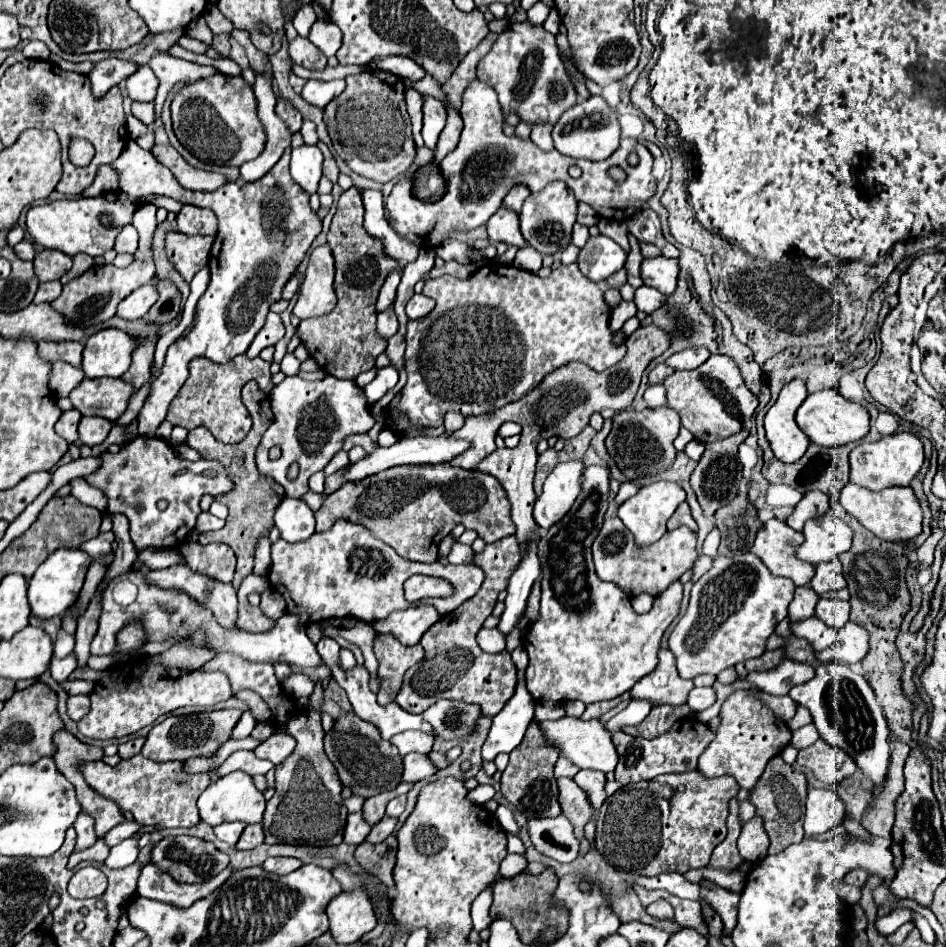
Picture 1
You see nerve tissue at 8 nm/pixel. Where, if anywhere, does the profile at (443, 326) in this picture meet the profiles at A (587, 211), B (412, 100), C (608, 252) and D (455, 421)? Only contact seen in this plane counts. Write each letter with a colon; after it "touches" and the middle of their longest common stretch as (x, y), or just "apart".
A: apart
B: apart
C: touches (592, 279)
D: touches (452, 411)

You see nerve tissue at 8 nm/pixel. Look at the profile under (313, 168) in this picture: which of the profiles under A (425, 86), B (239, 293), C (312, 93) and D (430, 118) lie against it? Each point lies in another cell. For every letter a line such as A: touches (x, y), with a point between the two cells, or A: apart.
A: apart
B: touches (293, 177)
C: apart
D: apart

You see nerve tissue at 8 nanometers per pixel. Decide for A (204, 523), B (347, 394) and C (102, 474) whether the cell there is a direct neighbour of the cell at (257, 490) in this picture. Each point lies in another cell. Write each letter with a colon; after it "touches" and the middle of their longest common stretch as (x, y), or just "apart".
A: touches (215, 530)
B: touches (261, 438)
C: touches (226, 474)

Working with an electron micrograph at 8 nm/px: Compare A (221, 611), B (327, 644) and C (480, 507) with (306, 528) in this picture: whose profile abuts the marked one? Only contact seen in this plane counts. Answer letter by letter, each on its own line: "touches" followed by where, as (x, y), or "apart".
A: apart
B: apart
C: touches (315, 522)

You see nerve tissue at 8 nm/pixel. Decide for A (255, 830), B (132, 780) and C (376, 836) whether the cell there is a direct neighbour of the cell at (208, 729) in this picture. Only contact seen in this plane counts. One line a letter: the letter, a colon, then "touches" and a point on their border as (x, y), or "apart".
A: apart
B: touches (158, 761)
C: apart

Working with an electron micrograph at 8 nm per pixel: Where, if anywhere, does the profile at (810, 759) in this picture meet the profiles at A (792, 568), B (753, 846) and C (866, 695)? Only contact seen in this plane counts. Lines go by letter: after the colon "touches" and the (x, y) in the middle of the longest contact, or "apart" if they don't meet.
A: apart
B: apart
C: touches (842, 750)

